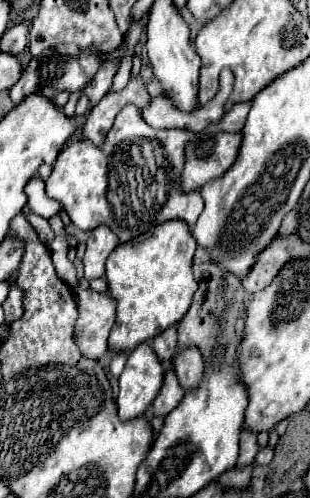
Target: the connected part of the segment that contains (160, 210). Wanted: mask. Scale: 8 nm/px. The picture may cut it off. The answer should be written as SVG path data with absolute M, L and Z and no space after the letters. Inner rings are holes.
M125 105L125 109L115 117L115 125L101 147L95 147L91 141L77 139L59 153L53 163L53 171L45 181L47 195L61 201L65 213L79 229L93 231L97 225L107 225L121 243L135 239L169 219L183 219L193 227L203 211L203 197L199 189L189 193L181 189L185 145L193 141L193 137L197 135L187 129L153 129L141 121L135 105ZM127 151L153 153L153 163L149 161L149 175L143 185L137 185L133 179L133 153L129 157Z

